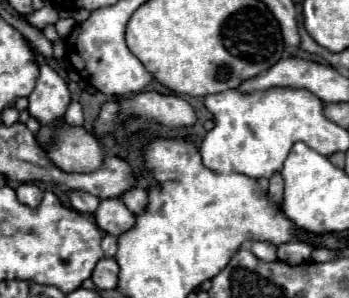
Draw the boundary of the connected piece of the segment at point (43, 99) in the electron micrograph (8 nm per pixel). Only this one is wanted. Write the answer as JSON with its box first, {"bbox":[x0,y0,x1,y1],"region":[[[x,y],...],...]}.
{"bbox":[29,54,71,124],"region":[[[37,54],[39,64],[39,78],[35,84],[35,90],[29,94],[29,114],[39,120],[39,124],[53,124],[55,120],[61,120],[71,96],[67,90],[65,80],[47,66],[45,58]]]}

